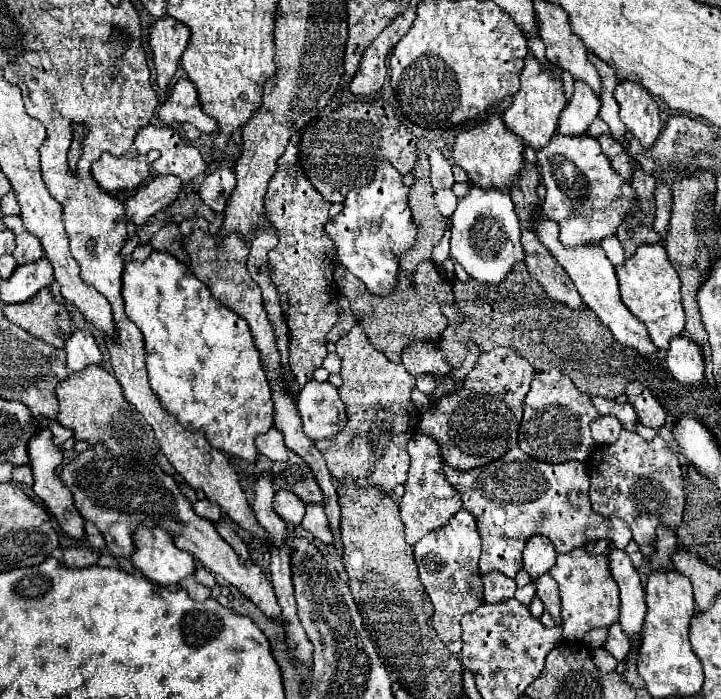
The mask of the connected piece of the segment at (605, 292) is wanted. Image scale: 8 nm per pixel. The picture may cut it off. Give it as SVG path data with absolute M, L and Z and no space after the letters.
M539 213L537 221L535 221L535 235L537 239L547 247L547 251L551 251L551 255L557 259L557 263L567 271L569 279L575 283L583 303L593 309L599 317L599 321L611 329L613 337L625 345L625 347L633 347L637 353L657 361L661 359L659 355L659 349L653 345L653 341L649 339L649 333L647 329L643 327L643 323L631 315L631 311L623 305L621 297L619 297L619 285L617 285L617 279L615 279L615 267L611 265L611 261L607 259L605 251L601 251L601 245L597 243L591 243L591 245L581 245L581 247L565 247L561 241L559 241L559 227L557 223L549 221L547 215Z

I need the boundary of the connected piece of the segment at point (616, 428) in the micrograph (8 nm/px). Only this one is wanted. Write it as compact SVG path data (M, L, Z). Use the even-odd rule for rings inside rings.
M601 415L591 423L591 435L595 445L609 445L615 443L621 431L621 423L613 415Z

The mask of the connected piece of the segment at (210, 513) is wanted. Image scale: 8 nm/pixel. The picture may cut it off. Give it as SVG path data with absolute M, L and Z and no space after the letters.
M199 499L199 501L195 501L195 503L193 503L193 511L195 511L197 515L209 519L209 521L217 521L217 519L221 517L219 507L217 507L215 503L211 503L209 499Z

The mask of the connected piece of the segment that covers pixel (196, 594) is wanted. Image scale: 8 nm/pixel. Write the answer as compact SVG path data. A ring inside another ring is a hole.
M193 577L183 579L179 585L181 585L183 589L187 589L187 591L189 591L189 595L191 595L195 601L205 601L205 599L209 599L209 597L211 597L211 589L203 587L203 585L201 585L201 583L197 583Z

